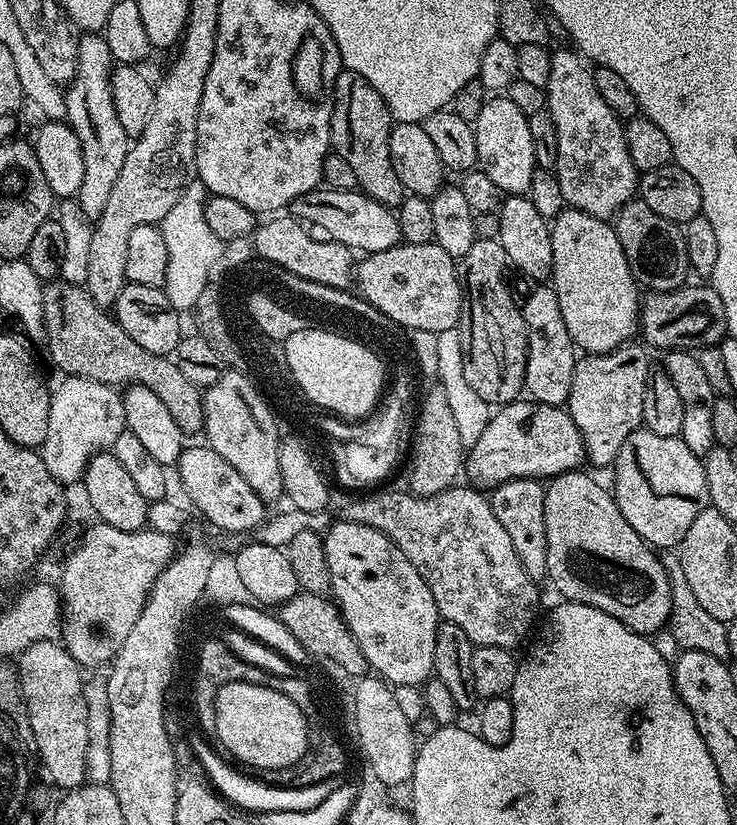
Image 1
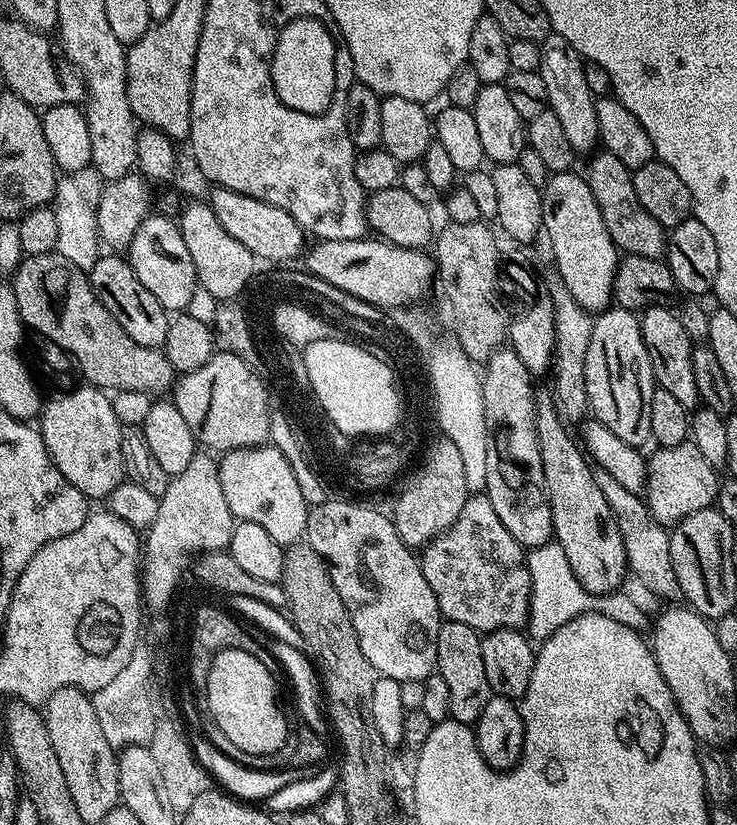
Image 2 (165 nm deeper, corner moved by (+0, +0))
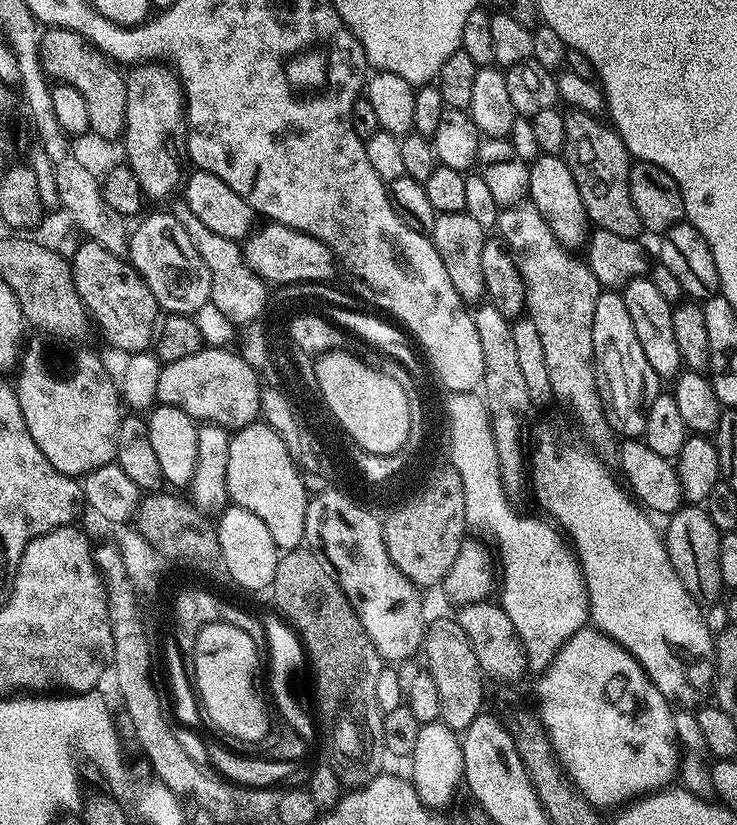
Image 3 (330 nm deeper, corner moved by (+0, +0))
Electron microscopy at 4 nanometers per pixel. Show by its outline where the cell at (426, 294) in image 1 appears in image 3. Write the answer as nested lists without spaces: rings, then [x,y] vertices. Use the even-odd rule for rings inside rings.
[[[264,222],[243,241],[244,260],[272,286],[289,284],[315,284],[332,279],[334,257],[321,240],[294,230],[285,224]],[[260,228],[260,229],[259,229]]]

